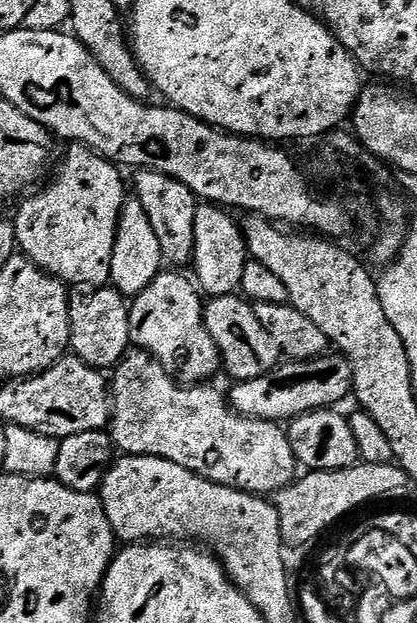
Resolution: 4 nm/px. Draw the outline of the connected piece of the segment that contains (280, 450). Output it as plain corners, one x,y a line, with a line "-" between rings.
136,348
130,349
129,353
122,358
121,363
119,363
118,366
114,366
111,371
111,401
113,403
111,437
114,447
125,456
142,454
143,456
151,456
152,458
171,460
175,464
179,464
183,468
195,472
200,478
206,478
207,481
214,482
220,486
230,486
236,490
242,490
244,494
273,496
276,495
278,490
283,490
286,486
291,485
298,477
299,463
295,452
291,452
288,433
276,422
264,422
263,420
255,420
254,418
242,418
240,414
236,414
230,407
226,395
224,393
220,394
217,390
212,390
211,387
212,385
209,384
182,386
174,382
172,378
169,378
165,369
162,368
147,351
138,350

